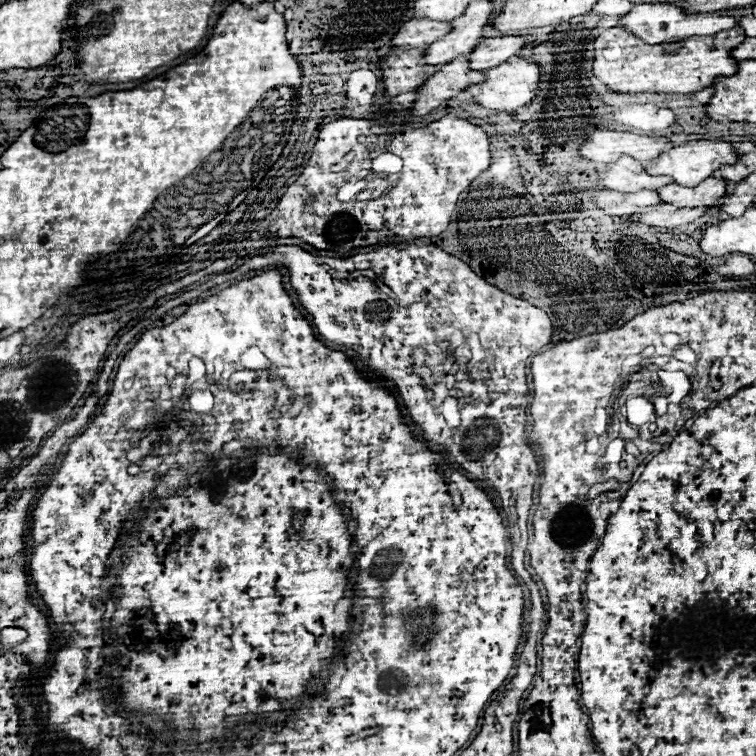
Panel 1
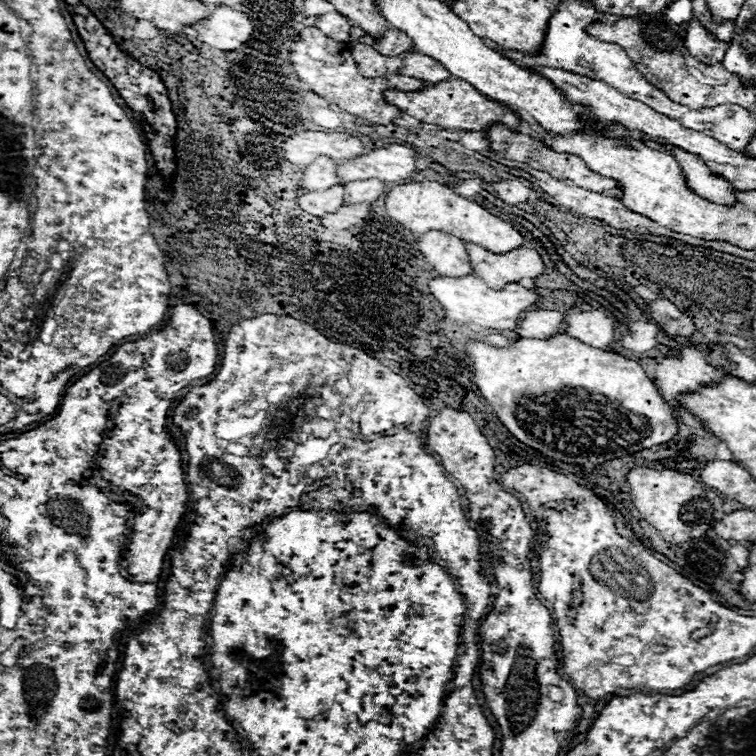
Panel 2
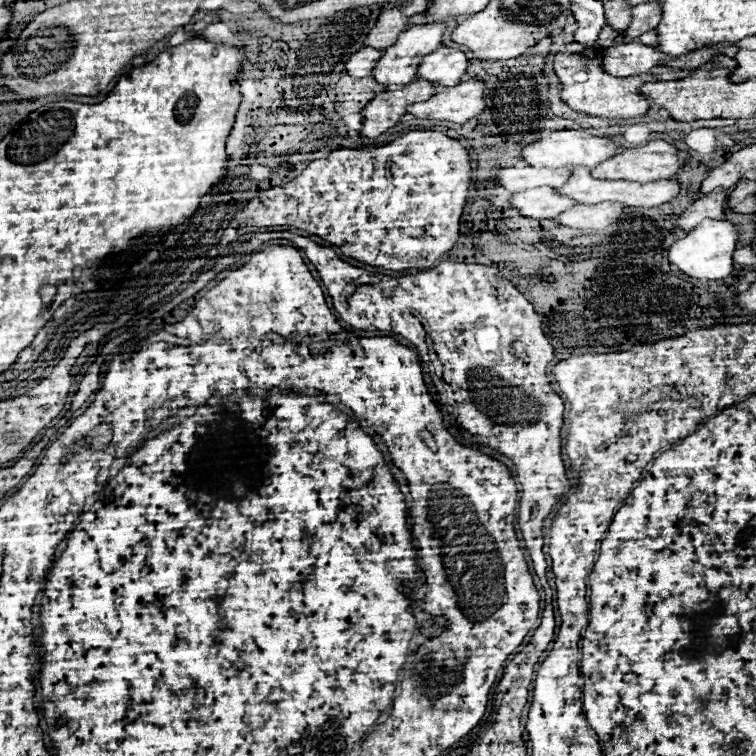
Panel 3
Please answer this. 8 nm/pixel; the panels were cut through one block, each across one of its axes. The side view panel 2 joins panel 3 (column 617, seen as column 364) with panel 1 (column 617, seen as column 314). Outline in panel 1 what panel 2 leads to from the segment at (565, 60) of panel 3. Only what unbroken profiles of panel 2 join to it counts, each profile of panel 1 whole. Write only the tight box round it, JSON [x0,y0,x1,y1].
[592,26,744,94]

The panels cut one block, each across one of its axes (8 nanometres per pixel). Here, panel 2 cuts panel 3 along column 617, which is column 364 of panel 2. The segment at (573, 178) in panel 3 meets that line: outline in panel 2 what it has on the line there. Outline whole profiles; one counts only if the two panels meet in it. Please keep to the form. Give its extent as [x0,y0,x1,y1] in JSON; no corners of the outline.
[344,182,386,204]

